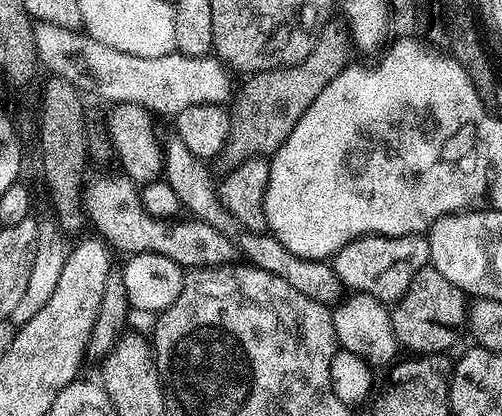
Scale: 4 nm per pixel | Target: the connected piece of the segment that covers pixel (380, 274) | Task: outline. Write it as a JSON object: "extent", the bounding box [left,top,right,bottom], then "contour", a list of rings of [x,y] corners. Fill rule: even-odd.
{"extent":[333,235,431,306],"contour":[[[426,235],[362,236],[346,244],[333,258],[333,267],[340,285],[352,293],[364,292],[375,296],[382,304],[394,306],[409,290],[409,282],[417,278],[422,268],[431,262]]]}

